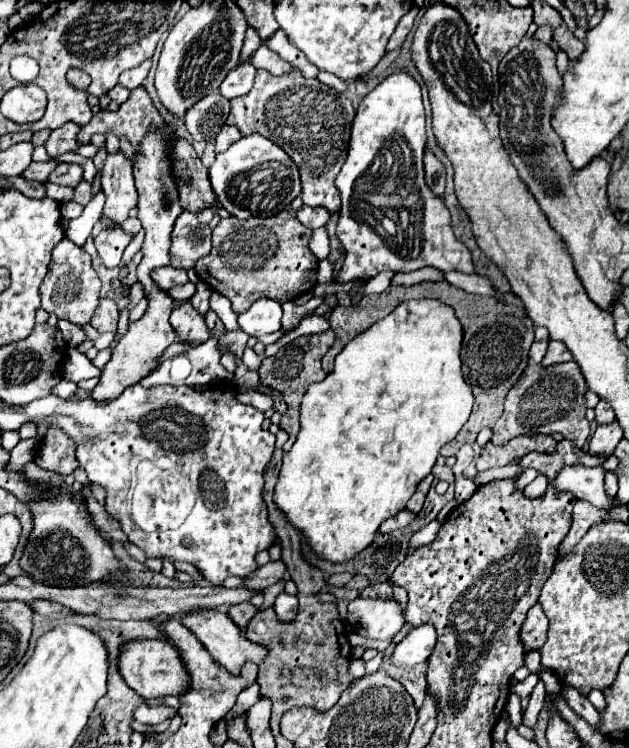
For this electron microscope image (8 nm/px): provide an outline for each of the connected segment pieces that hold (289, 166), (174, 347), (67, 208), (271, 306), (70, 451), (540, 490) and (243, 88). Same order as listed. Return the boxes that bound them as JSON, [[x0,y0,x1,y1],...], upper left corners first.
[[208,134,302,220],[160,342,194,362],[62,202,84,220],[238,298,282,338],[36,428,80,474],[525,473,547,499],[220,62,256,100]]

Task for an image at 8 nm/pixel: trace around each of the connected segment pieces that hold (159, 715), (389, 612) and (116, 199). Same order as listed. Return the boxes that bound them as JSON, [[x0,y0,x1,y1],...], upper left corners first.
[[134,704,176,726],[348,598,406,640],[101,152,138,224]]

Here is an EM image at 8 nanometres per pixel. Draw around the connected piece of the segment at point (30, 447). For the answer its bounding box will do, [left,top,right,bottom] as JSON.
[8,438,37,470]

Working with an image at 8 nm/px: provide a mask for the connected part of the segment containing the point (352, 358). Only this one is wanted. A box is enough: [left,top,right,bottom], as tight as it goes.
[274,298,474,562]

